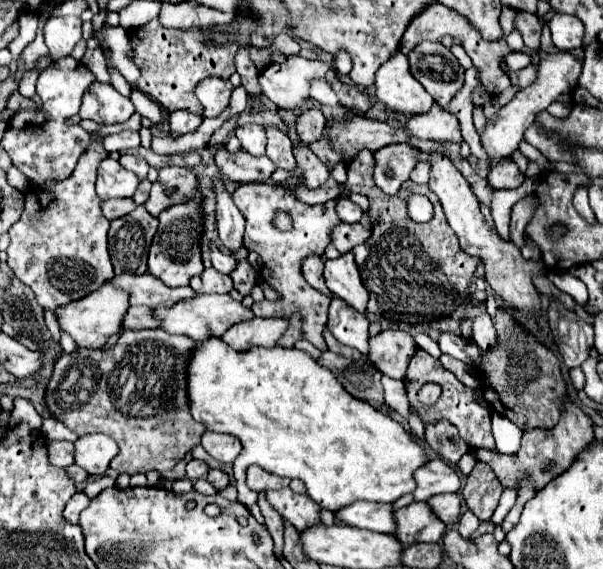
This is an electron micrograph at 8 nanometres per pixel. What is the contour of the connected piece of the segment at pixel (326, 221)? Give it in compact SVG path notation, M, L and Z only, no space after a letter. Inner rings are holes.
M242 183L232 193L234 205L240 209L240 213L246 219L246 231L244 231L244 245L250 251L256 251L262 259L260 275L262 279L278 293L278 301L260 301L252 305L254 315L258 317L288 317L290 327L286 333L278 339L280 347L294 347L298 339L306 339L312 345L316 345L320 351L326 351L324 343L324 327L328 317L328 305L330 299L318 291L314 291L306 279L302 279L302 259L306 255L322 255L326 245L330 243L328 235L340 219L336 219L336 201L326 201L326 205L306 205L294 199L288 191L284 191L276 183ZM268 209L286 209L292 215L292 231L276 231L268 219Z

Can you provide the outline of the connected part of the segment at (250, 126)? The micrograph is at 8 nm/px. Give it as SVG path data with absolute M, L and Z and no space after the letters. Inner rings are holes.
M242 123L236 127L234 135L238 137L242 149L250 155L262 155L264 149L266 149L266 135L264 135L264 129L256 123Z

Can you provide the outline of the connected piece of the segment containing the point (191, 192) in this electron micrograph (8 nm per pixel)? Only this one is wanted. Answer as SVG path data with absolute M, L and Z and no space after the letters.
M168 165L160 169L158 181L152 185L150 197L146 201L146 209L158 217L166 207L172 207L184 199L202 197L200 179L188 167Z

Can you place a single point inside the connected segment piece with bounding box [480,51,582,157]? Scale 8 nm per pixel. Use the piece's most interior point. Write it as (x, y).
(558, 73)

